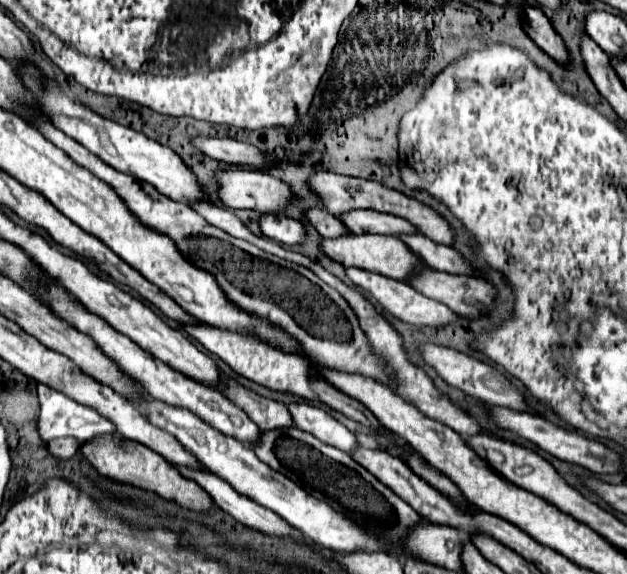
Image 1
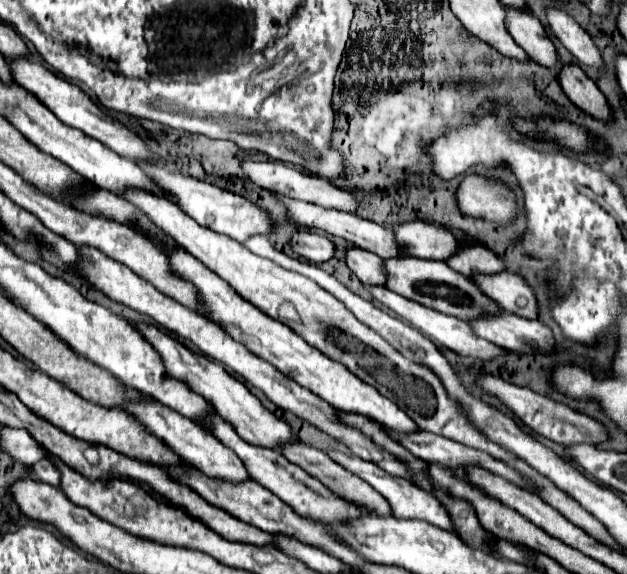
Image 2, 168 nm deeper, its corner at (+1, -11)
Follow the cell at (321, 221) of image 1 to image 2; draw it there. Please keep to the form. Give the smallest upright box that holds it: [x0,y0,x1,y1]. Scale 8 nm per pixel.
[348,248,388,286]

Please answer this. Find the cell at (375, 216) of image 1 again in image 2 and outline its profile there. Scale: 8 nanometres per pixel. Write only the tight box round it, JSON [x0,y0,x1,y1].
[394,222,462,262]

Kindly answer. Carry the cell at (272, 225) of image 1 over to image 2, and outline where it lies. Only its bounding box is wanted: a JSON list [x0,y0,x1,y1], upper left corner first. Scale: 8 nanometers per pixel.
[290,232,336,262]

